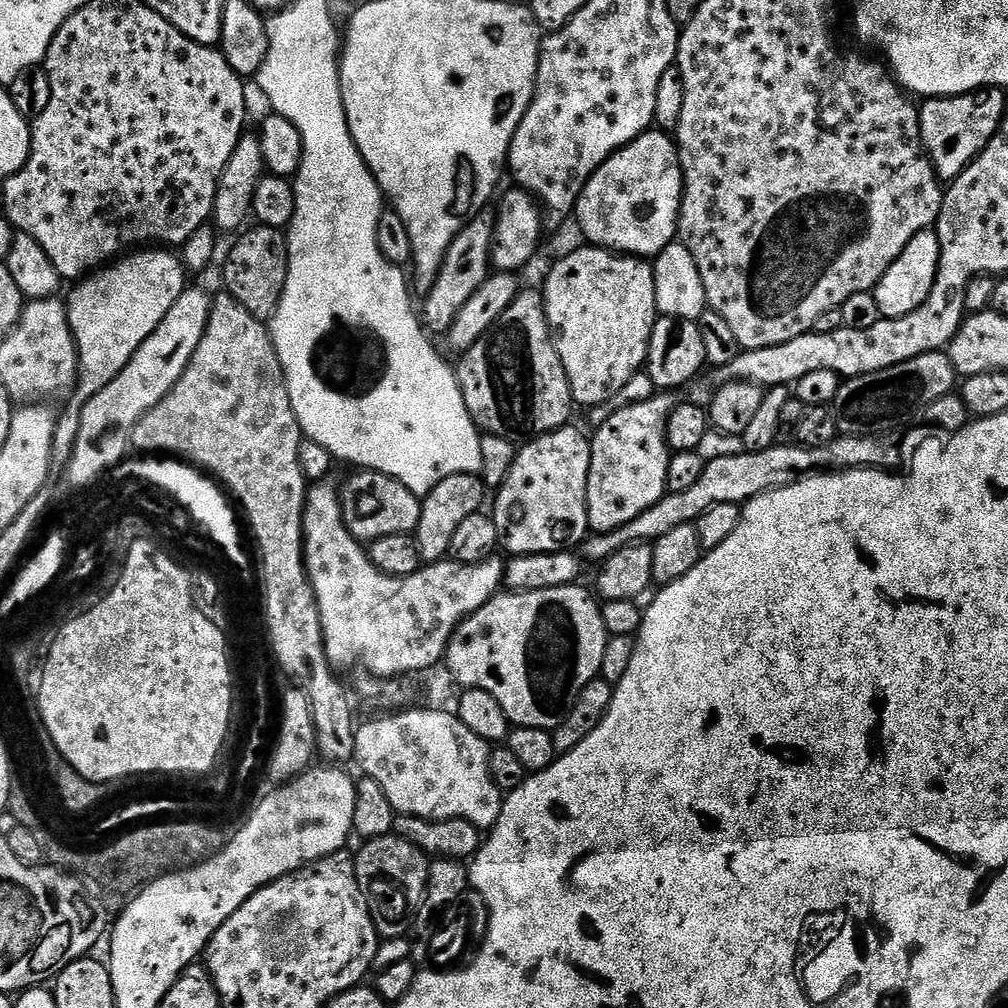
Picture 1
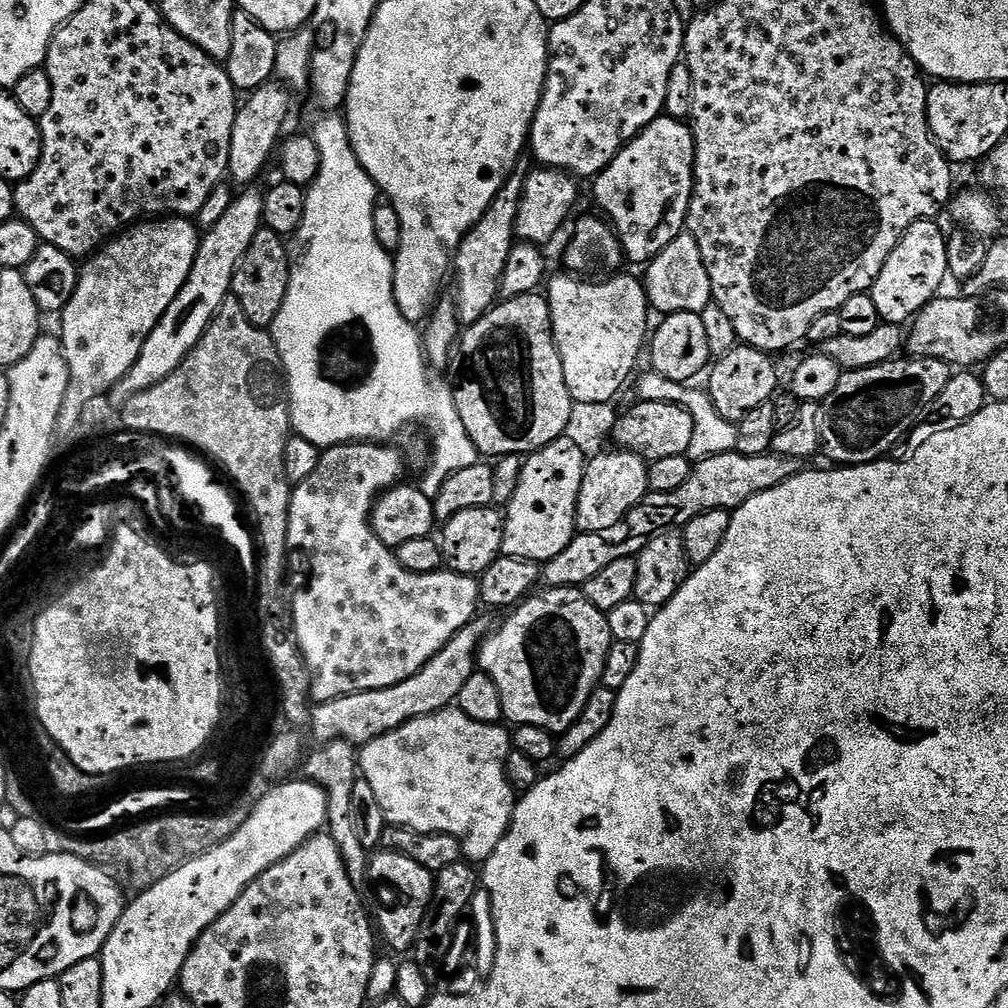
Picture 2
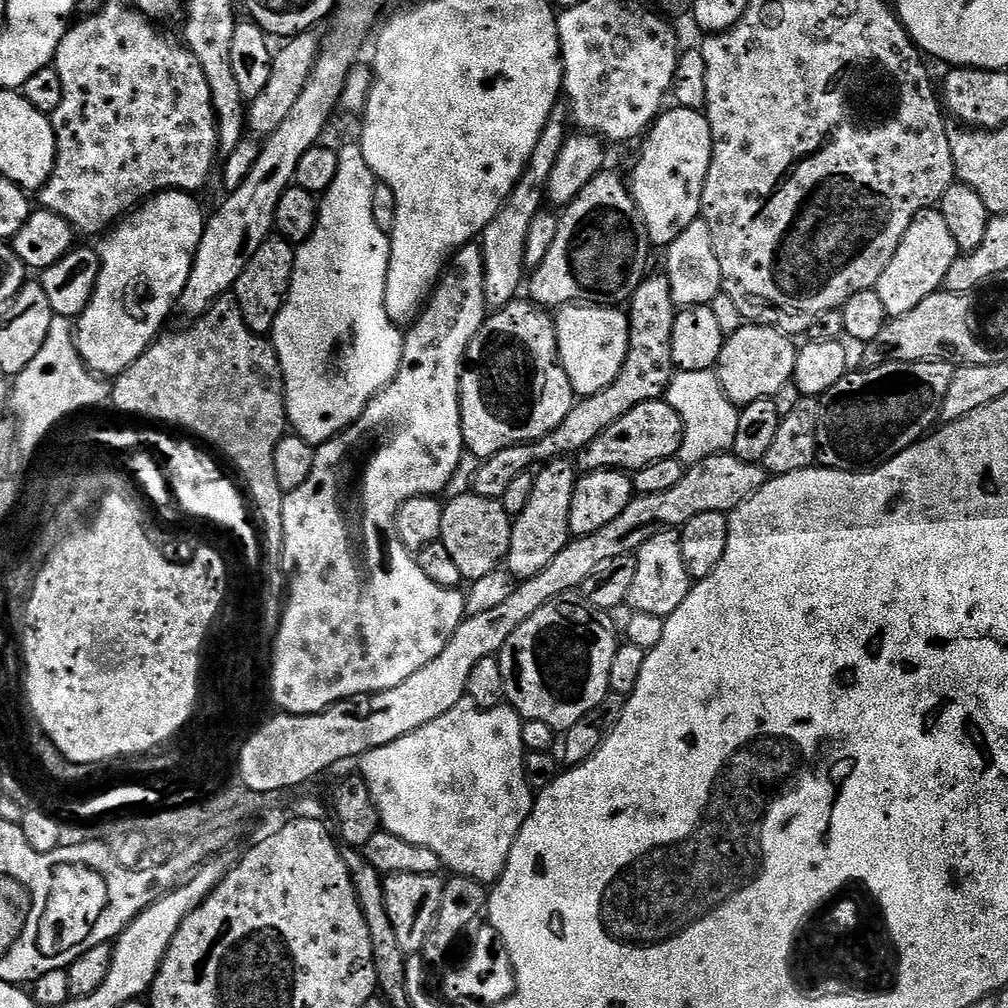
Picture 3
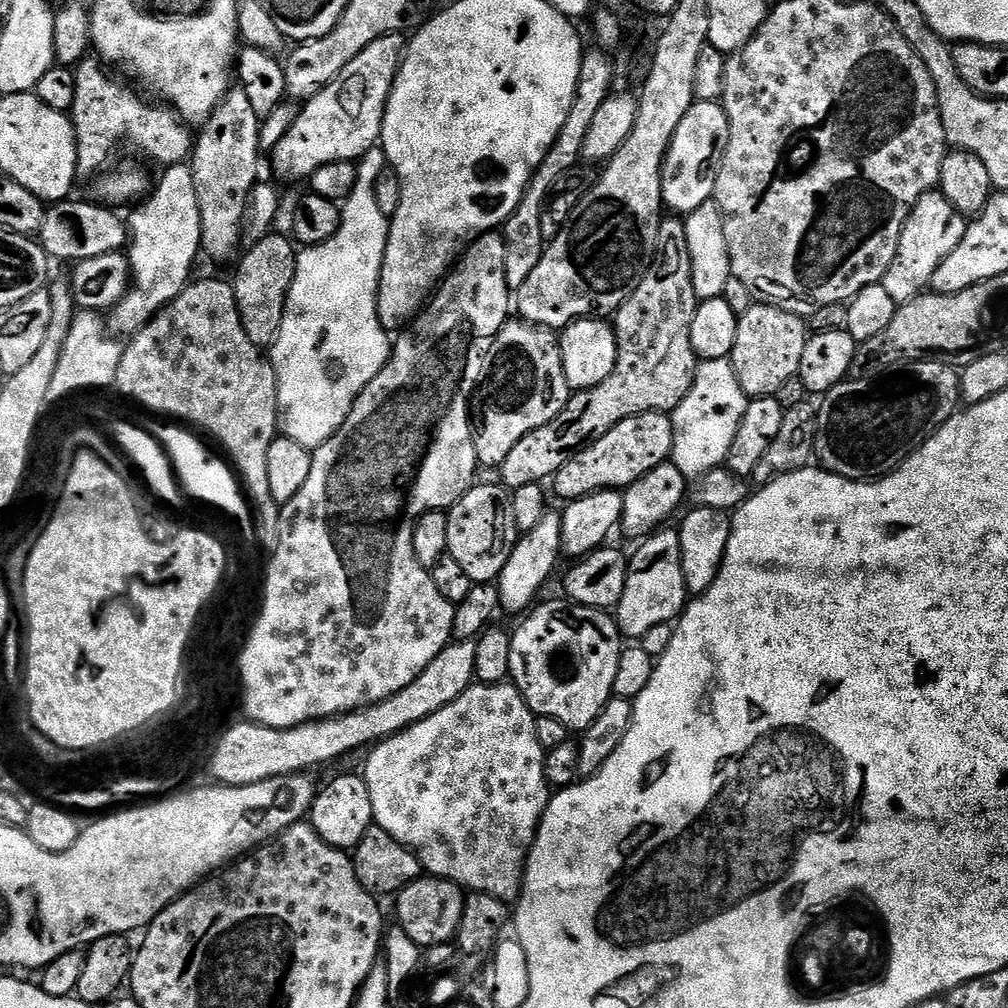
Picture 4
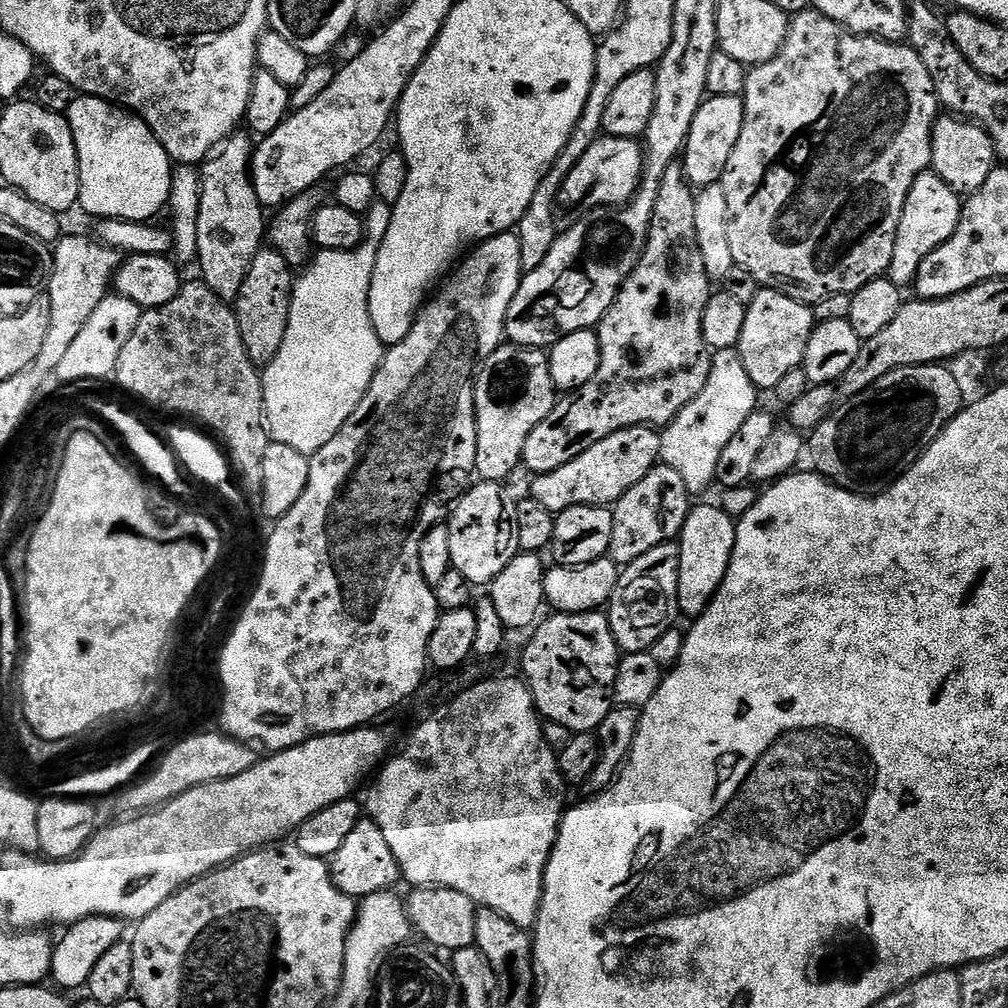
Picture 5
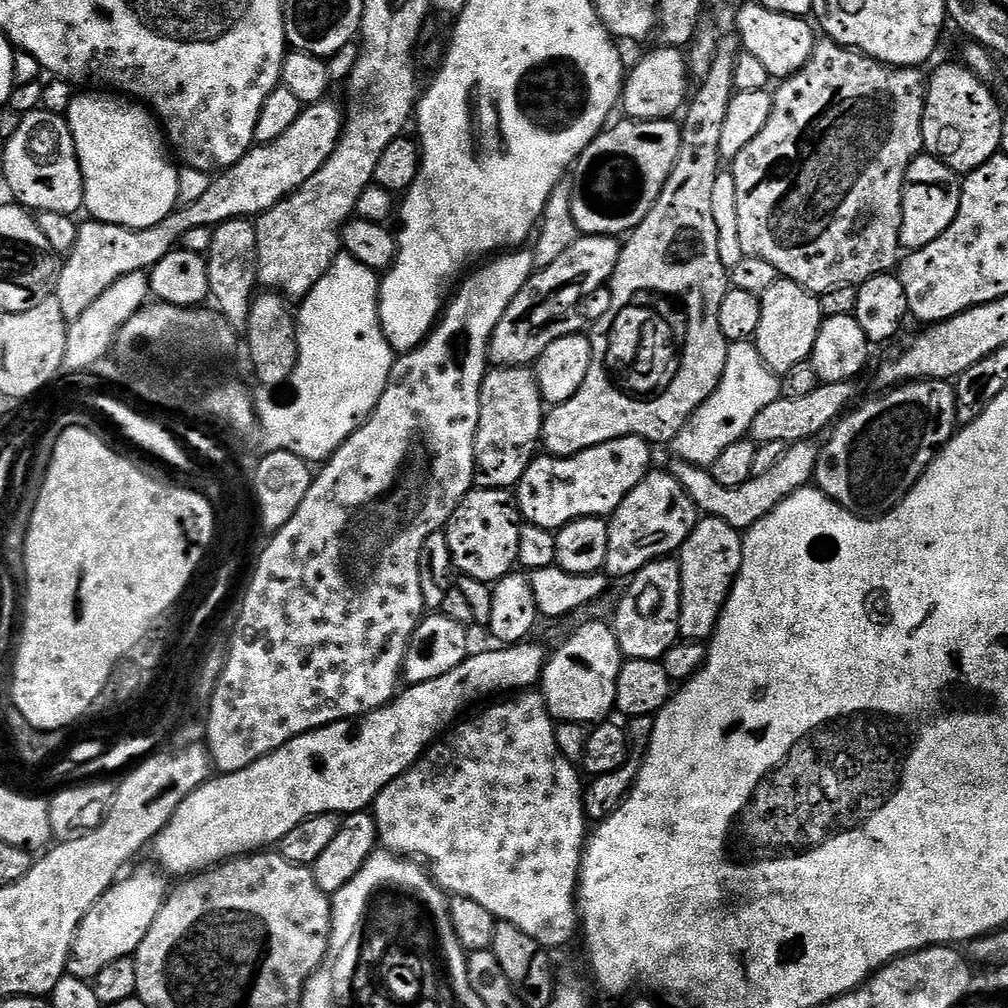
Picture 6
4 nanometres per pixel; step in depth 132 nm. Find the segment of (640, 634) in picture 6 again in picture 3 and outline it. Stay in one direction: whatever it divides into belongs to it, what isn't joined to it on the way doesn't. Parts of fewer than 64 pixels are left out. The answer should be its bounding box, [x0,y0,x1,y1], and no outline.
[626,530,694,618]

